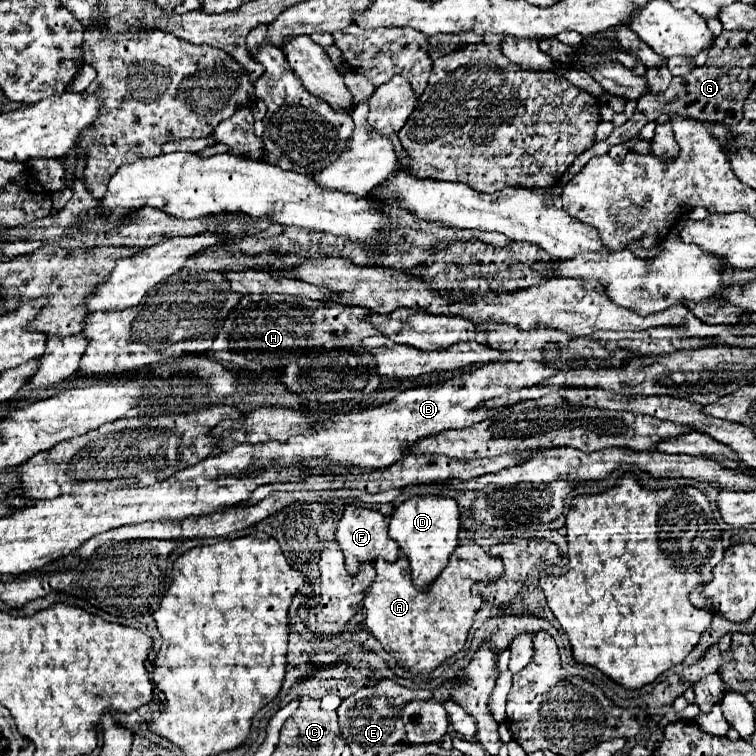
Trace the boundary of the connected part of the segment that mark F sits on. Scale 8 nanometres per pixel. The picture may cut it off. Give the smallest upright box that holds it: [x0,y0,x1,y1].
[337,504,399,572]

